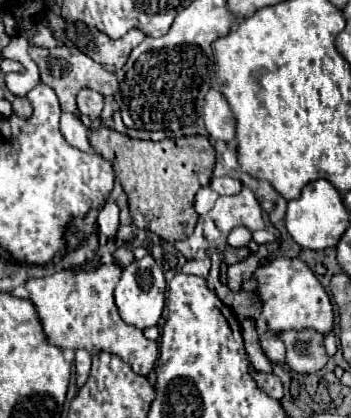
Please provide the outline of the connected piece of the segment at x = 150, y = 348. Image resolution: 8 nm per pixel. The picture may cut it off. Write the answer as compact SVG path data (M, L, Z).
M101 264L91 272L85 272L81 268L67 268L43 278L29 278L25 282L25 288L31 294L31 302L51 344L73 350L85 348L89 354L111 352L123 358L137 374L147 376L159 358L159 348L153 340L145 338L141 330L125 324L119 318L117 306L113 302L113 290L119 278L119 264Z

